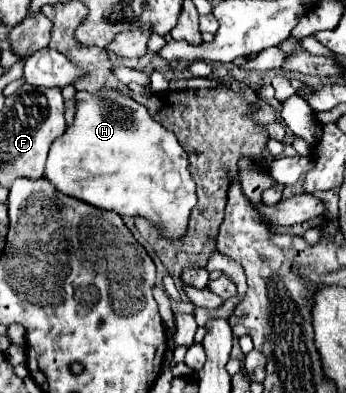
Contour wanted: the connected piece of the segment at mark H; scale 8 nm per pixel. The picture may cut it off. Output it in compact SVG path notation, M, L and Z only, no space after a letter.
M100 90L100 92L76 92L76 100L78 100L78 110L76 110L76 118L74 118L74 124L66 128L66 132L52 144L50 152L48 152L48 160L46 160L46 178L50 180L52 186L56 186L58 192L66 194L66 196L72 196L72 198L78 198L90 206L96 206L96 208L102 208L102 210L112 210L120 216L128 214L128 216L144 216L148 218L152 224L156 224L164 236L168 238L178 238L186 232L186 226L188 226L188 218L190 218L190 210L196 206L196 184L188 172L188 156L184 152L184 148L178 144L176 136L172 132L168 132L166 128L162 128L162 124L158 124L144 106L140 106L138 102L134 102L132 98L120 94L118 90Z

